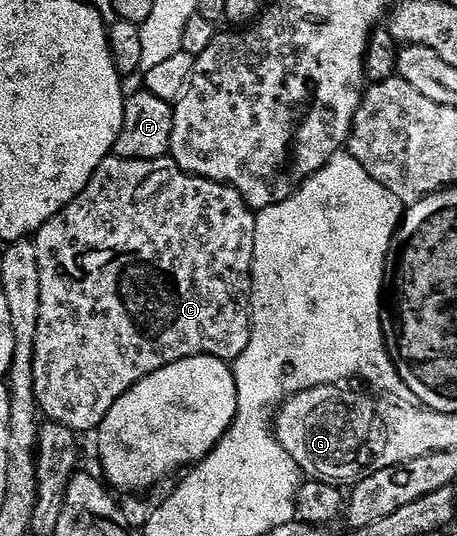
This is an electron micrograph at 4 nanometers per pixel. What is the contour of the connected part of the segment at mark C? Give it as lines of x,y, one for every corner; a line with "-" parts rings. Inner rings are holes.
110,155
99,163
91,175
87,187
71,204
63,207
59,215
35,234
39,251
39,319
35,335
35,355
33,356
33,386
38,410
48,420
67,427
78,435
92,434
115,407
115,403
139,379
175,363
179,359
198,357
204,353
218,357
221,361
234,362
243,351
251,332
251,294
253,291
253,256
255,255
255,223
257,213
242,199
241,192
221,181
197,177
185,173
174,163
172,156
166,155
150,161
136,161

